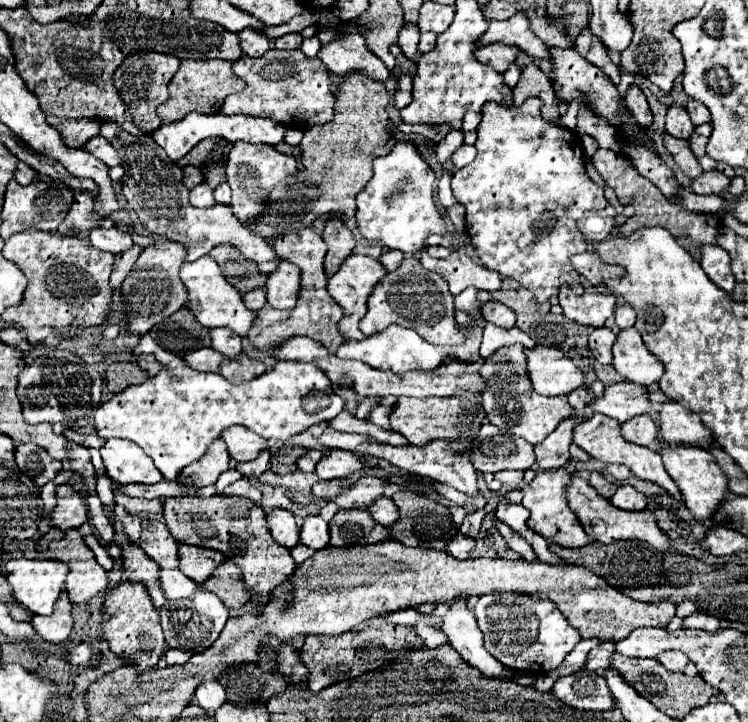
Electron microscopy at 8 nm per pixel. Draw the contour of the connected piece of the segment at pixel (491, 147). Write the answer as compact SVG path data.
M488 102L482 106L482 122L476 130L478 134L478 140L476 140L476 150L478 150L478 156L472 164L468 164L466 168L460 168L454 172L452 176L452 192L454 192L454 198L466 208L466 232L470 236L470 242L472 246L476 248L476 254L480 256L482 264L490 270L496 270L500 276L510 276L514 280L518 280L524 288L528 288L530 292L534 292L536 300L538 302L548 302L552 296L558 294L560 286L562 284L568 284L570 288L576 288L578 292L582 292L582 286L580 286L580 274L576 274L576 270L572 268L570 264L570 256L572 254L578 254L578 252L584 252L588 250L584 238L582 238L582 232L578 230L578 218L588 212L588 210L602 210L606 206L606 198L604 198L604 190L600 186L596 186L588 174L586 174L586 168L584 168L584 150L582 150L582 144L580 144L580 136L574 134L572 130L568 128L560 128L560 126L550 124L550 122L544 122L540 114L522 114L518 112L516 106L508 108L508 106L500 106L496 102Z

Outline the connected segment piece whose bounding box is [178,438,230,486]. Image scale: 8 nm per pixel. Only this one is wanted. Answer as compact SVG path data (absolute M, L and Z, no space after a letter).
M218 438L210 448L208 454L204 454L204 458L192 462L190 466L186 466L178 480L182 484L194 484L194 486L208 486L208 484L216 484L218 476L222 472L226 472L230 466L230 456L226 450L226 444L222 438Z

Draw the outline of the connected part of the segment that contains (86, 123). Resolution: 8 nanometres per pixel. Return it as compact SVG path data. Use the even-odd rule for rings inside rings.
M48 118L50 124L58 126L60 134L64 136L68 146L82 148L84 142L88 142L92 136L100 132L100 124L96 120L80 118L80 120L64 120L64 118Z

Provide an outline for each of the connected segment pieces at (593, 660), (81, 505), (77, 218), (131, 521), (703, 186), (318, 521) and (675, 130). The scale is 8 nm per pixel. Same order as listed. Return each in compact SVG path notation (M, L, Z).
M602 642L598 646L594 646L594 650L588 654L586 660L586 668L588 670L604 670L612 664L612 654L616 652L614 642Z
M62 484L56 490L56 498L58 498L58 504L50 514L52 526L68 530L68 528L82 526L88 520L88 506L84 502L82 492L76 492L72 486Z
M78 192L74 196L74 204L66 216L66 220L58 226L58 234L66 236L76 228L76 236L84 238L90 234L92 228L96 228L100 222L100 216L94 212L94 196L88 192Z
M126 514L126 516L122 518L122 530L124 530L124 534L128 536L128 540L130 540L132 544L136 544L138 538L140 538L140 518Z
M718 170L704 172L700 178L692 180L692 190L696 194L722 194L730 186L730 178Z
M310 516L300 528L300 542L312 550L322 550L328 546L328 522L320 516Z
M672 104L668 108L668 114L666 114L666 132L670 136L674 136L674 138L688 140L690 134L692 134L692 130L694 130L694 124L690 122L688 112L682 106Z

